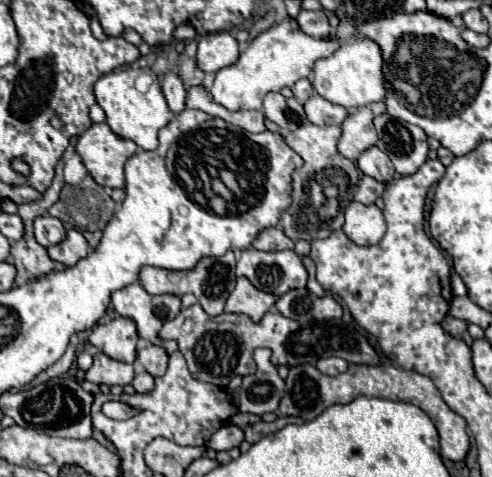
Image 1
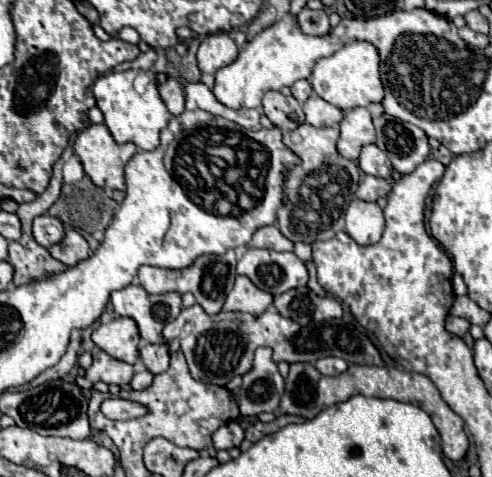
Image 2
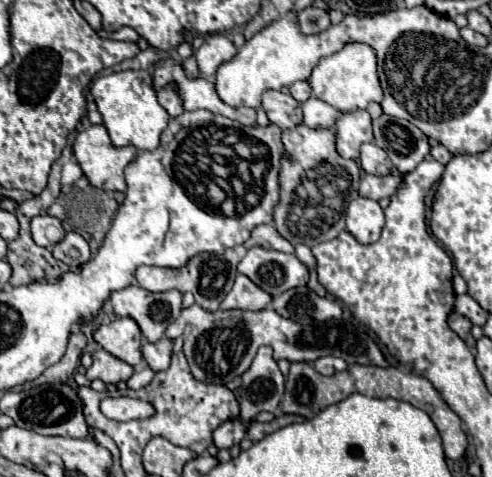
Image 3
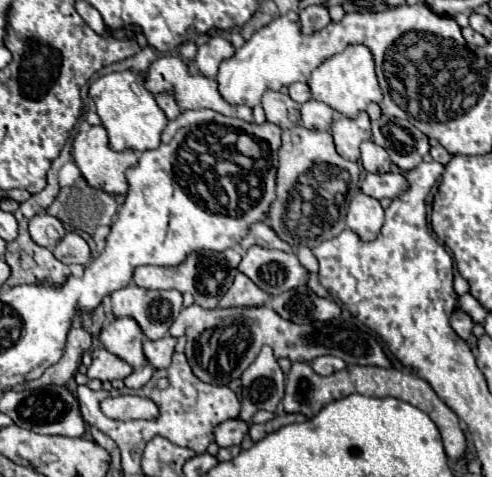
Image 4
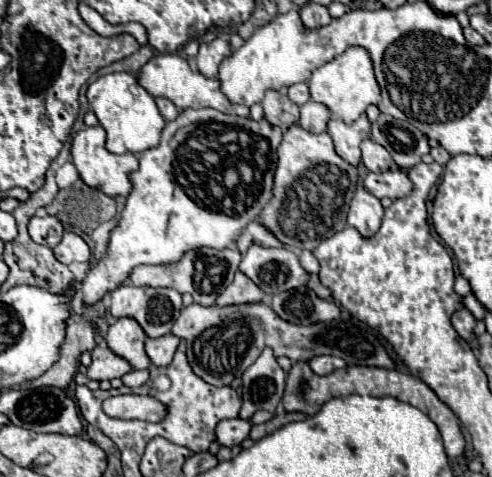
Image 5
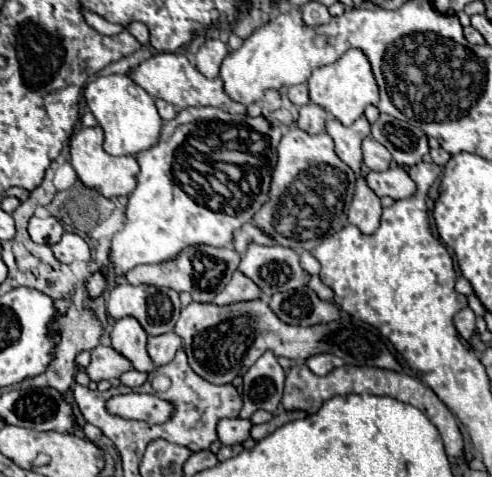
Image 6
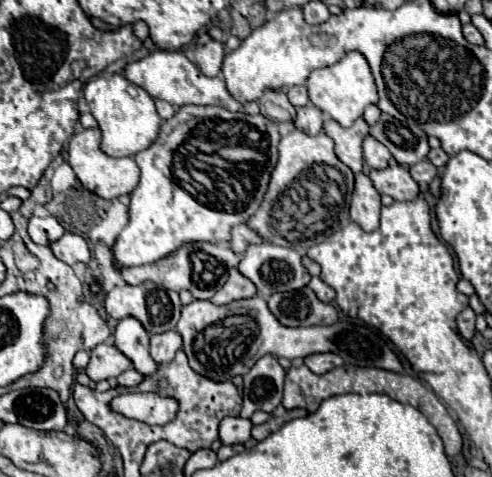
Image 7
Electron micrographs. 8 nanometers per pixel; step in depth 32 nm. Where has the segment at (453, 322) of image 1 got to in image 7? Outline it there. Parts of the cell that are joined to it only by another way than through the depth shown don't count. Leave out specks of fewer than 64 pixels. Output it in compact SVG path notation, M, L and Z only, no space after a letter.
M468 306L466 310L462 310L456 318L456 324L458 324L458 330L460 334L466 338L466 340L472 340L476 328L474 328L474 322L476 322L476 312Z

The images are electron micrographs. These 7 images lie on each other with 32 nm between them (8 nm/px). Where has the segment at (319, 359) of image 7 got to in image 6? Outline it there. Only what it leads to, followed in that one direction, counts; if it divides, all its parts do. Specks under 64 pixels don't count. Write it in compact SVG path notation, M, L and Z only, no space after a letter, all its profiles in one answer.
M316 354L316 356L310 356L310 358L306 360L306 366L308 366L314 374L318 374L318 376L328 374L330 370L334 370L334 368L338 368L338 366L342 366L342 364L344 364L344 360L340 360L340 358L334 356L334 354Z

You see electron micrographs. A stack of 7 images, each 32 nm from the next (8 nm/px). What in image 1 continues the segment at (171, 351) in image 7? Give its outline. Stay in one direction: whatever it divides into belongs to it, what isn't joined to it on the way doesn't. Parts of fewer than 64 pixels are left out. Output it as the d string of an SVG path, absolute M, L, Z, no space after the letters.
M146 346L142 350L138 350L138 362L146 368L146 372L150 372L152 376L162 376L168 368L168 354L162 346Z

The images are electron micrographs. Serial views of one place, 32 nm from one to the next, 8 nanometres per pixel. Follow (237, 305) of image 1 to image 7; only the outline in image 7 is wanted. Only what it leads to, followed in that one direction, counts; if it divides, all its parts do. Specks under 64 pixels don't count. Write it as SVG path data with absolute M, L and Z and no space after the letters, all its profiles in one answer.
M232 268L226 284L216 290L216 294L210 298L210 302L212 304L230 304L234 300L242 300L242 298L254 296L254 294L256 294L256 286L248 278L244 278L236 268Z

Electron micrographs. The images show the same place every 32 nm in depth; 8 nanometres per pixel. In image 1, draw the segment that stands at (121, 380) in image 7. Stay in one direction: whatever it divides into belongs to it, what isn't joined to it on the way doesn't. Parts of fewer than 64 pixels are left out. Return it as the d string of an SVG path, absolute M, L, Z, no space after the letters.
M140 372L140 374L134 376L132 386L134 386L136 392L148 392L148 390L152 390L152 386L154 386L154 378L152 378L148 372Z

